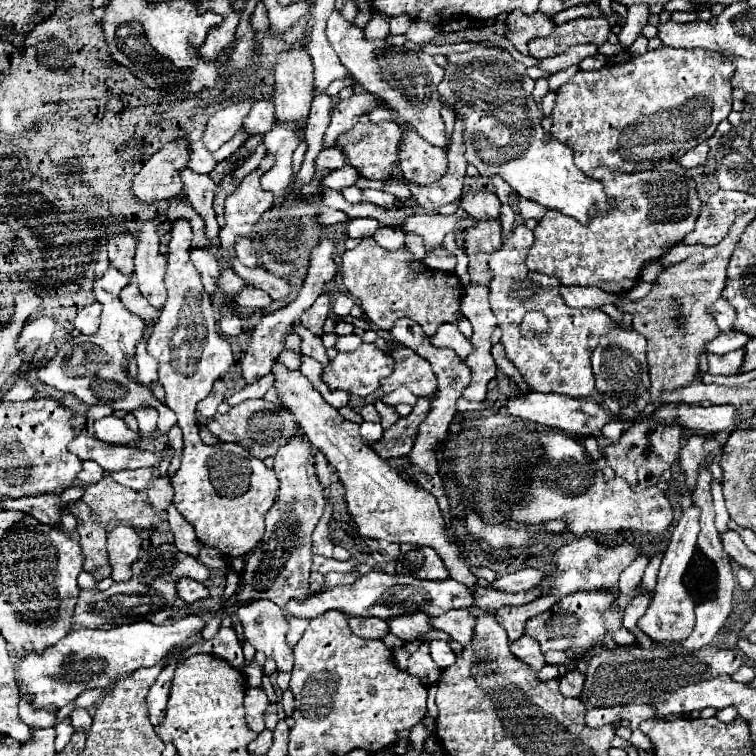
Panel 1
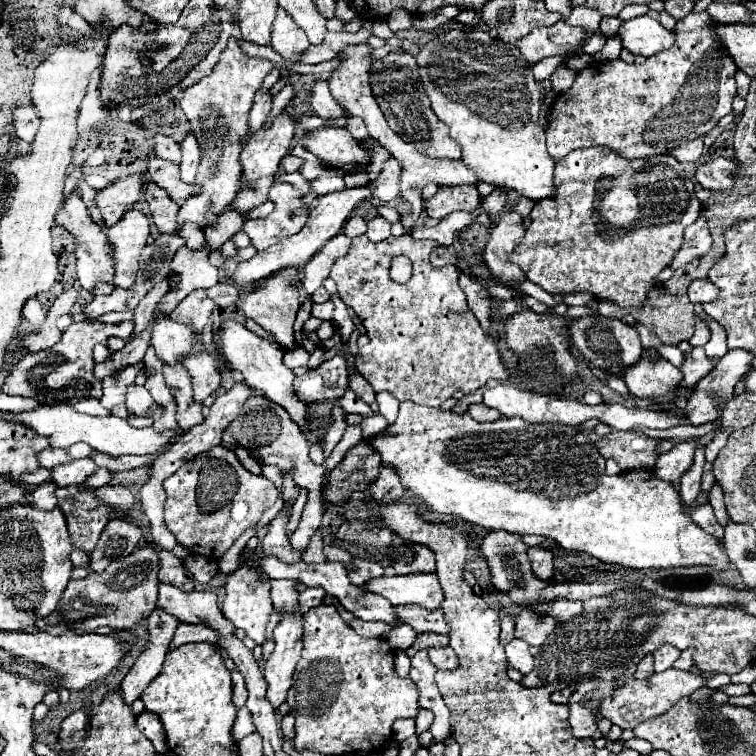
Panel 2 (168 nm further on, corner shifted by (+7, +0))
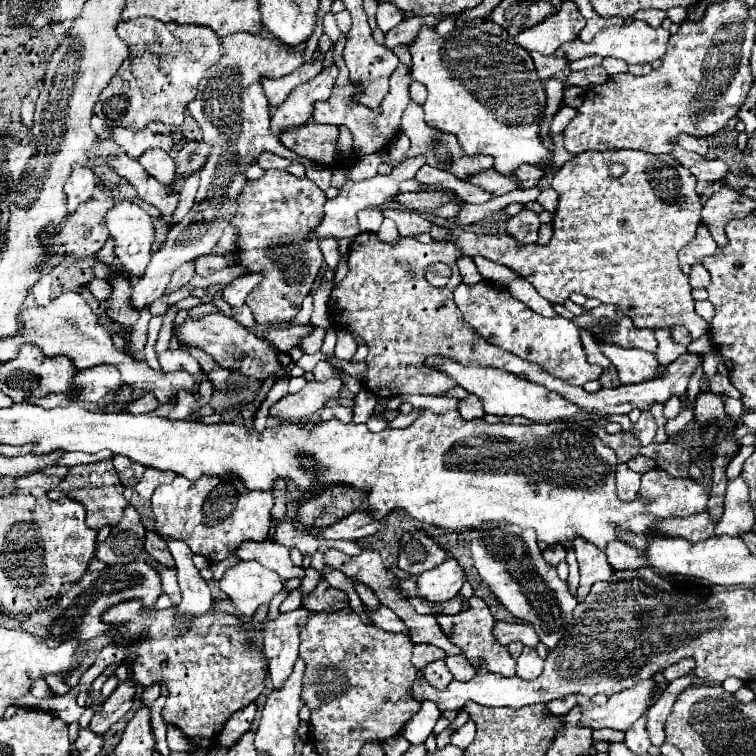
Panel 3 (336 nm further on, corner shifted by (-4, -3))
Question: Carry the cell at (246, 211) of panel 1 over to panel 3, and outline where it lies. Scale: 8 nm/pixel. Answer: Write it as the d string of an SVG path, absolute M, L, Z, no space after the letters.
M330 64L316 78L294 88L286 102L280 104L274 116L270 118L272 134L280 134L284 128L296 128L298 124L306 124L312 116L312 104L316 100L326 100L332 94L336 76L338 66Z

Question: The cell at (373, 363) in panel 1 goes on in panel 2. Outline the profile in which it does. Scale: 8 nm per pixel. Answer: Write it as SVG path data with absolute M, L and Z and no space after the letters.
M351 349L337 353L333 359L323 361L319 367L295 377L295 393L301 401L325 401L339 399L349 389L349 369L355 369L357 355Z

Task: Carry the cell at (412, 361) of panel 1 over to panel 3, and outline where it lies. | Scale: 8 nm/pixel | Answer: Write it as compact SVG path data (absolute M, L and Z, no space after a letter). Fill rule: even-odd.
M358 234L352 244L350 244L350 258L348 258L348 266L350 272L346 274L346 278L334 286L330 298L336 300L334 306L330 306L330 314L332 314L332 324L338 326L340 330L346 330L350 334L360 336L366 346L368 346L368 358L366 358L366 378L362 380L362 386L366 390L370 390L374 396L378 398L394 398L400 394L442 394L448 388L456 386L452 384L446 376L440 376L440 372L432 372L430 368L424 368L424 358L426 356L448 356L460 364L494 364L496 368L504 368L516 376L524 376L526 380L532 380L536 384L546 386L552 392L560 392L560 396L564 396L566 400L570 400L572 404L580 406L584 412L592 414L592 416L610 416L610 414L630 414L630 410L640 408L640 410L650 410L650 404L654 402L666 402L674 392L678 396L682 396L686 392L688 380L694 372L694 368L698 364L702 364L702 356L694 356L694 354L682 354L676 362L672 362L664 376L656 378L656 380L648 380L648 382L640 382L640 384L632 384L632 386L618 386L614 390L598 390L594 394L586 392L580 386L572 386L564 380L558 380L554 376L550 376L544 368L540 368L534 362L522 360L520 356L506 352L498 346L488 344L480 334L476 334L476 330L460 316L456 304L454 304L454 290L456 284L462 280L458 266L456 266L456 258L462 252L458 252L458 248L454 244L444 244L444 242L432 242L432 244L420 244L414 238L404 238L400 236L398 244L384 244L376 234ZM434 262L444 262L452 268L452 278L444 288L434 288L428 284L428 280L424 278L424 272L430 264Z

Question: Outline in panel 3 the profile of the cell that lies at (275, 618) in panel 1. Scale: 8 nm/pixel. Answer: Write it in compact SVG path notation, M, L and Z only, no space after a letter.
M238 562L220 580L220 590L246 618L252 618L260 604L270 604L282 588L280 576L256 562Z

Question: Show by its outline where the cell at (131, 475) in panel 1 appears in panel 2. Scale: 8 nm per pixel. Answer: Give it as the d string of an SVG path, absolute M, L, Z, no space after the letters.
M79 459L79 461L71 461L67 465L55 467L51 481L55 481L59 487L67 487L67 485L81 485L85 481L85 477L93 475L97 469L95 461L91 459Z

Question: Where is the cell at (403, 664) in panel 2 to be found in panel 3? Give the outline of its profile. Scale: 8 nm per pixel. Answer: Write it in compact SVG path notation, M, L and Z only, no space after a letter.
M424 702L420 712L408 720L408 724L404 726L402 734L412 744L420 744L420 742L424 742L430 736L430 732L434 730L434 724L436 724L438 718L440 718L440 710L436 708L436 704Z

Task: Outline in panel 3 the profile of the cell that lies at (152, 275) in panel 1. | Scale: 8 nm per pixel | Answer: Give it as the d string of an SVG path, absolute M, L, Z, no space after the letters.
M116 198L104 222L116 242L116 256L132 276L142 276L150 262L154 240L152 218L132 200Z

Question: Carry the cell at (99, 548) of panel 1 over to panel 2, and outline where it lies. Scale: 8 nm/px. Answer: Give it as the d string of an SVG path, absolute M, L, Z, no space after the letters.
M59 487L55 495L59 499L59 509L67 519L73 547L83 549L89 555L109 523L111 509L101 505L91 489L81 491L79 487Z

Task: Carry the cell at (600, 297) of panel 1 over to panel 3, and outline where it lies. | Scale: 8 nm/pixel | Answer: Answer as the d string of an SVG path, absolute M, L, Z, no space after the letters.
M476 256L474 262L476 262L478 272L482 274L482 278L488 280L488 282L498 282L502 286L508 286L510 282L516 280L516 274L504 264L496 264L496 262L492 262L492 260L484 258L484 256Z

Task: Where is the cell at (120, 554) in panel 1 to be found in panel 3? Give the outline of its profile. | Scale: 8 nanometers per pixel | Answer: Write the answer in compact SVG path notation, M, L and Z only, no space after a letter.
M126 506L122 520L112 526L110 536L98 544L96 558L106 564L128 564L144 554L144 526L134 506Z

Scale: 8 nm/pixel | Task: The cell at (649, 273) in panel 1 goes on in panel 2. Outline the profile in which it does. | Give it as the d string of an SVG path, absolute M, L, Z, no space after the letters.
M701 215L699 219L695 219L687 229L685 229L685 241L681 245L681 249L675 253L673 261L669 263L669 269L679 269L683 265L687 265L691 259L705 255L711 249L713 237L709 233L707 227L707 219Z

